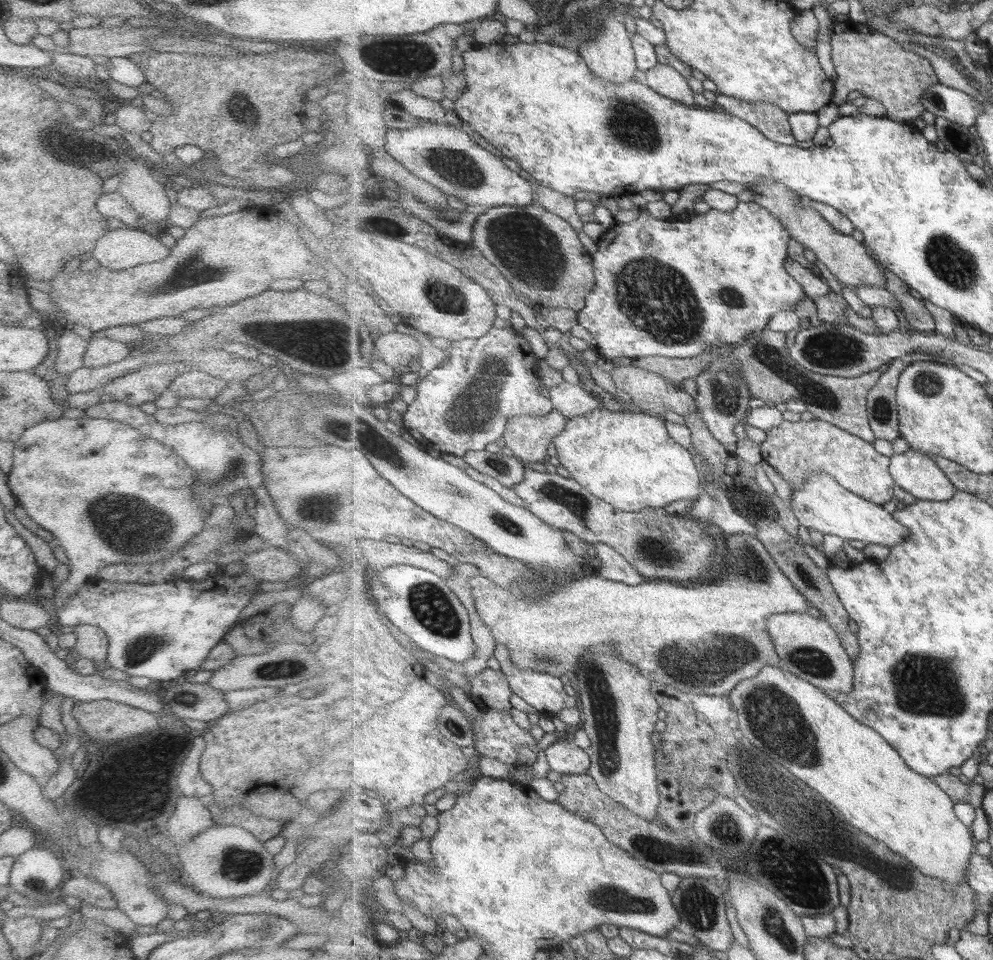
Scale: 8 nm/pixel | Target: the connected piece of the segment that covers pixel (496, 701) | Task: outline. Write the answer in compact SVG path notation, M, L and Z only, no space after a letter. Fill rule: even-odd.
M486 667L468 680L470 688L463 691L473 700L482 700L491 710L497 710L497 712L512 710L509 700L514 692L505 671Z

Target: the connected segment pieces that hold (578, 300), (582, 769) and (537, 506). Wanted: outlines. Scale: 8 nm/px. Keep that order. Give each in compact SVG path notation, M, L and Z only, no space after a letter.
M529 205L529 206L500 206L481 211L477 222L474 224L474 240L473 243L485 255L485 258L492 262L500 271L501 274L510 282L516 290L519 290L523 295L532 302L545 307L565 307L579 312L586 307L587 295L593 292L597 284L596 268L594 267L594 260L592 255L587 253L580 242L578 242L576 230L573 225L569 224L564 218L557 216L557 213L549 212L543 205Z
M556 741L546 748L545 754L550 770L563 775L584 775L592 766L590 752L573 742Z
M527 469L525 478L513 488L515 493L527 503L527 509L541 517L547 524L555 528L568 530L578 538L590 544L605 543L620 552L626 560L648 580L669 580L672 582L695 582L697 578L705 578L703 574L715 574L713 572L713 554L717 554L715 544L716 527L709 522L701 522L689 516L669 515L663 508L646 508L639 512L625 512L615 508L611 504L595 497L588 489L585 489L580 481L573 478L563 478L559 473Z

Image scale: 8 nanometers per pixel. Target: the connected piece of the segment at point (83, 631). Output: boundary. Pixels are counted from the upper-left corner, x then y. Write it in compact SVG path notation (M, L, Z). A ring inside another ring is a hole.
M76 624L71 633L76 636L74 648L81 656L91 661L105 661L108 650L108 638L98 627L92 624Z

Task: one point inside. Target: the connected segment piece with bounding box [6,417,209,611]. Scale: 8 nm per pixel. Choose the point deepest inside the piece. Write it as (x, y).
(108, 494)

